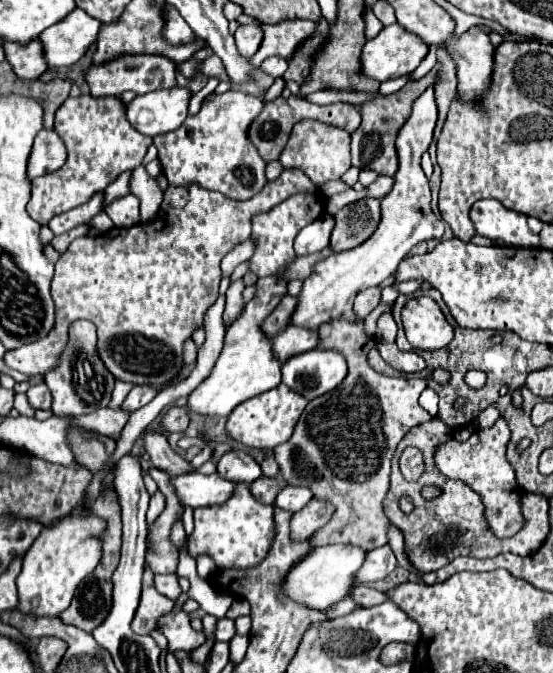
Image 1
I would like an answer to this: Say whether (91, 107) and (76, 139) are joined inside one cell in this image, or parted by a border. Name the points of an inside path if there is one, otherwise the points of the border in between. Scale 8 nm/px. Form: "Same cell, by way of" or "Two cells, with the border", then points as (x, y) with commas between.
Same cell, by way of (83, 127)

